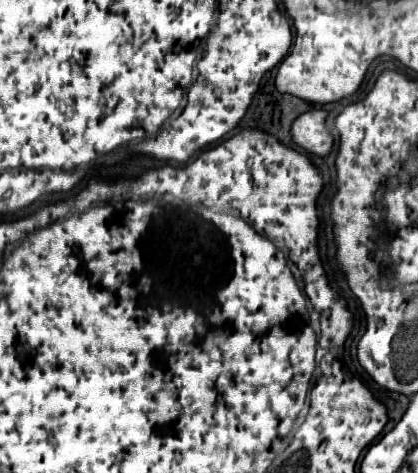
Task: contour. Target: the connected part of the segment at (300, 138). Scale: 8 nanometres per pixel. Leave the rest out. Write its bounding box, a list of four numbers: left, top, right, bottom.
[291,110,333,156]

